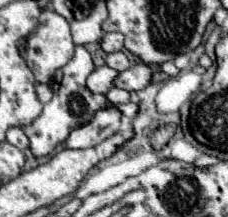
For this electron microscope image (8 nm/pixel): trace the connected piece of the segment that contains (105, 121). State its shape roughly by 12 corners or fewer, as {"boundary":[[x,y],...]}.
{"boundary":[[115,106],[93,120],[67,138],[69,148],[91,148],[121,128]]}

